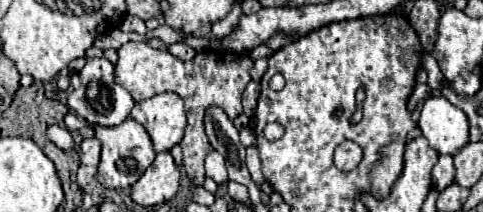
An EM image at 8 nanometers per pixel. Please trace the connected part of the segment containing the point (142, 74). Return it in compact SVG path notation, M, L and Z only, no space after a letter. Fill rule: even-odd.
M125 43L117 53L119 53L119 61L115 63L115 81L123 89L127 89L137 103L165 91L173 91L183 97L187 109L187 129L181 141L183 167L195 185L203 185L205 181L203 161L213 151L209 139L205 137L205 127L203 127L205 109L209 109L209 105L221 105L221 109L225 109L229 119L235 119L237 115L243 113L241 93L251 81L249 75L253 69L251 57L247 53L205 51L205 53L197 53L191 61L181 61L173 57L169 51L153 49L145 43Z

